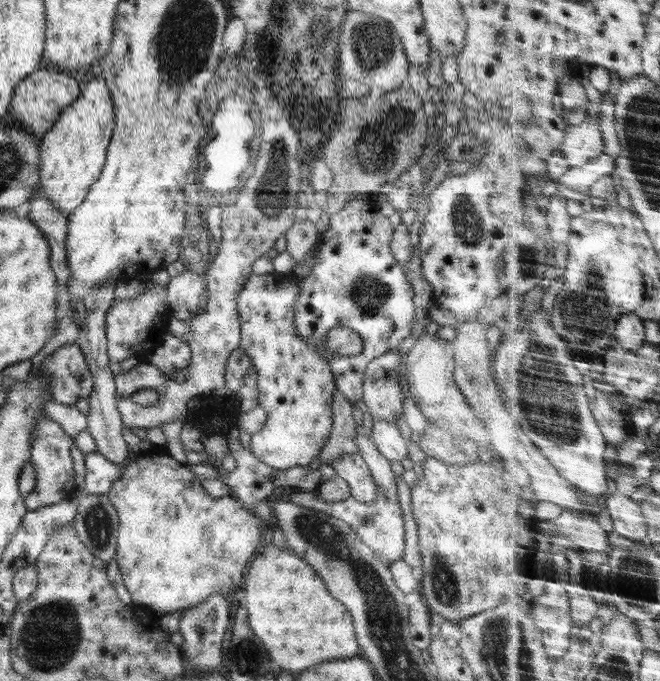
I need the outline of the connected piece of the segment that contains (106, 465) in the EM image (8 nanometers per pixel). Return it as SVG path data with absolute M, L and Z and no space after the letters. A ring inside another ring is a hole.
M92 451L85 455L85 494L106 495L113 482L120 478L127 466L115 465L102 453Z

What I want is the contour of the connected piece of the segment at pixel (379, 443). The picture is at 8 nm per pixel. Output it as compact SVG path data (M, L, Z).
M373 419L372 439L380 454L388 461L399 461L408 456L407 441L402 437L398 426L382 419Z

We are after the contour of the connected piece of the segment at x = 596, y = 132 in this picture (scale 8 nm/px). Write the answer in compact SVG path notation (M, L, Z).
M598 114L597 120L586 120L581 126L571 126L567 130L567 140L561 147L562 154L570 166L584 166L590 160L602 156L607 150L607 141L603 132L603 120Z

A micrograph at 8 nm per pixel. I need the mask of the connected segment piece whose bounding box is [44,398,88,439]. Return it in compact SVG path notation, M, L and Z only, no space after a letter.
M55 400L44 401L44 415L54 419L72 439L78 438L88 428L88 418L75 405L64 405Z

